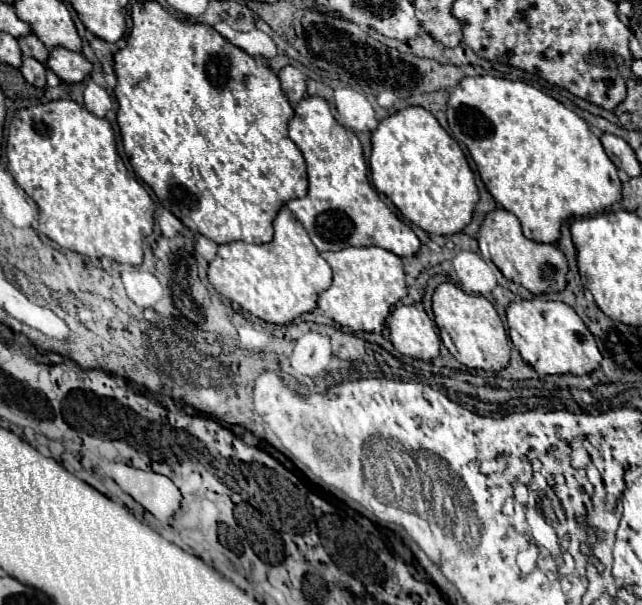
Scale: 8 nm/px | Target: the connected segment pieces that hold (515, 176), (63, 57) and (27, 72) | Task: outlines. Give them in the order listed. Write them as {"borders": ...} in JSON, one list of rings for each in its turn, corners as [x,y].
{"borders":[[[[491,75],[463,77],[451,91],[447,121],[453,137],[469,149],[487,191],[503,209],[519,219],[527,239],[555,243],[565,219],[595,215],[621,199],[617,167],[603,151],[599,137],[595,137],[589,131],[589,125],[571,109],[523,81],[507,81]]],[[[53,47],[49,51],[49,59],[47,59],[47,67],[61,79],[67,83],[79,83],[83,81],[89,71],[91,71],[91,63],[83,57],[83,53],[75,53],[69,51],[65,47]]],[[[23,55],[23,65],[19,67],[19,71],[23,73],[27,83],[35,87],[45,87],[45,65],[39,63],[37,59]]]]}

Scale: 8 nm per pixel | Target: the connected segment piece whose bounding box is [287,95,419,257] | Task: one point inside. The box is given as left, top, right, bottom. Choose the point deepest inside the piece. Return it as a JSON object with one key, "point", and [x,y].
{"point":[341,209]}

